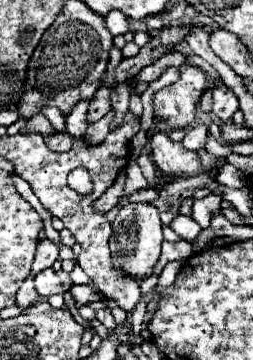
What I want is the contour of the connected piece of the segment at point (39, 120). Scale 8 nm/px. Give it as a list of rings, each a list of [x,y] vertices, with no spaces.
[[[38,113],[38,115],[34,115],[28,123],[26,123],[26,127],[24,129],[20,129],[20,133],[42,133],[42,135],[54,135],[56,133],[56,129],[50,125],[50,121],[42,115],[42,113]]]

